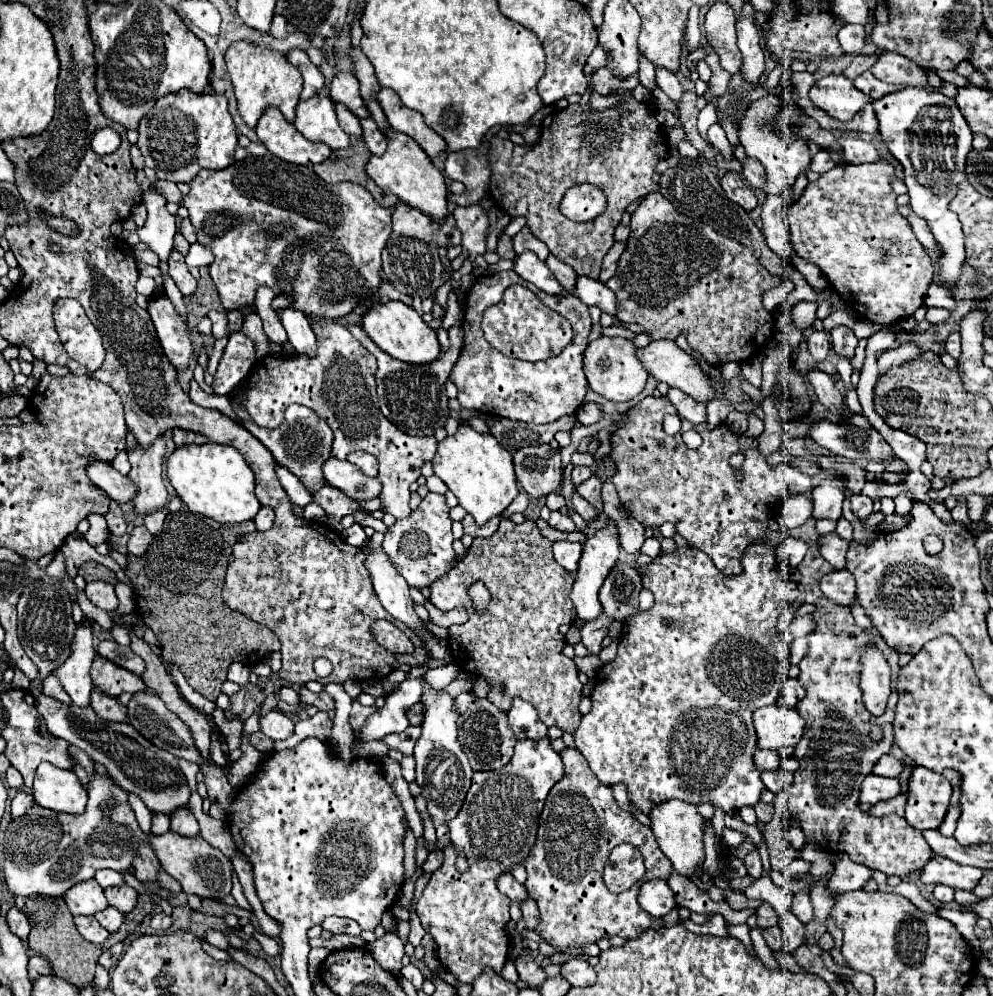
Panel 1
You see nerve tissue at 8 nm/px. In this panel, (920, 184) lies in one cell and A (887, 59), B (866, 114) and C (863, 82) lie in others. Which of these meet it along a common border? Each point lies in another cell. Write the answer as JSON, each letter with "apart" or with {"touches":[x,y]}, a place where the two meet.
{"A":{"touches":[913,86]},"B":{"touches":[876,118]},"C":{"touches":[887,94]}}

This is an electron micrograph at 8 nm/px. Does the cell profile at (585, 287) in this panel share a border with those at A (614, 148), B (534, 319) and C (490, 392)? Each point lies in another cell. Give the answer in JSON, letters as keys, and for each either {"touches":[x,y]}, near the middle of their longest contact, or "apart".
{"A":{"touches":[589,277]},"B":"apart","C":{"touches":[581,300]}}

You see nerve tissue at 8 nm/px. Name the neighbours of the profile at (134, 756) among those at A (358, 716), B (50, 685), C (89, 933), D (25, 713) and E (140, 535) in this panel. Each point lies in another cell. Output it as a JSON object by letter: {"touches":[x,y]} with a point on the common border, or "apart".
{"A":"apart","B":{"touches":[55,697]},"C":"apart","D":{"touches":[58,737]},"E":"apart"}

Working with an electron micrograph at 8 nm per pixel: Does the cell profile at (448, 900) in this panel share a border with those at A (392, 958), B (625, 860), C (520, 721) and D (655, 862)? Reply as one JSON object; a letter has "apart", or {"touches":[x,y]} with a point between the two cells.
{"A":"apart","B":"apart","C":{"touches":[532,739]},"D":{"touches":[543,806]}}

